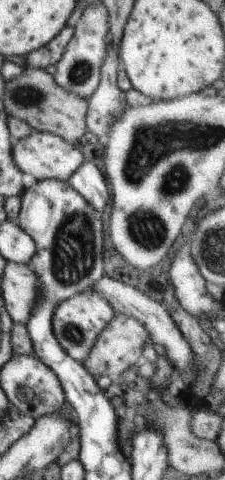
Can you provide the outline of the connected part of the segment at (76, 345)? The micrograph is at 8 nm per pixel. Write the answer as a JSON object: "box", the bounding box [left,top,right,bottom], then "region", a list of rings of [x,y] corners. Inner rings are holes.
{"box":[53,289,115,364],"region":[[[90,289],[83,293],[75,293],[74,296],[62,301],[55,309],[53,314],[54,336],[62,345],[62,348],[79,363],[84,364],[88,358],[98,335],[104,327],[113,319],[115,312],[107,301],[98,292]]]}

